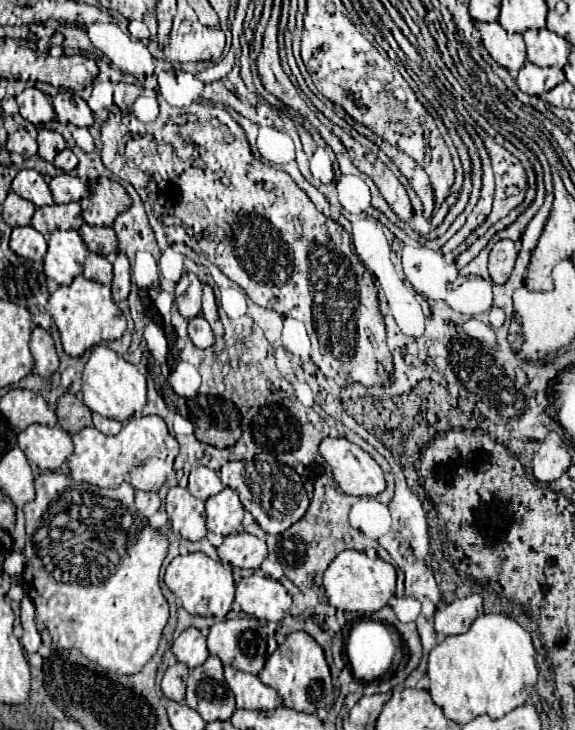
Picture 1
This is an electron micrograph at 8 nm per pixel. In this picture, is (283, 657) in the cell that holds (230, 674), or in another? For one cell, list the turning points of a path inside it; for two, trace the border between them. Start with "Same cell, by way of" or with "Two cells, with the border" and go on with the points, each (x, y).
Two cells, with the border (258, 675), (258, 678), (266, 686), (276, 690), (281, 705)

